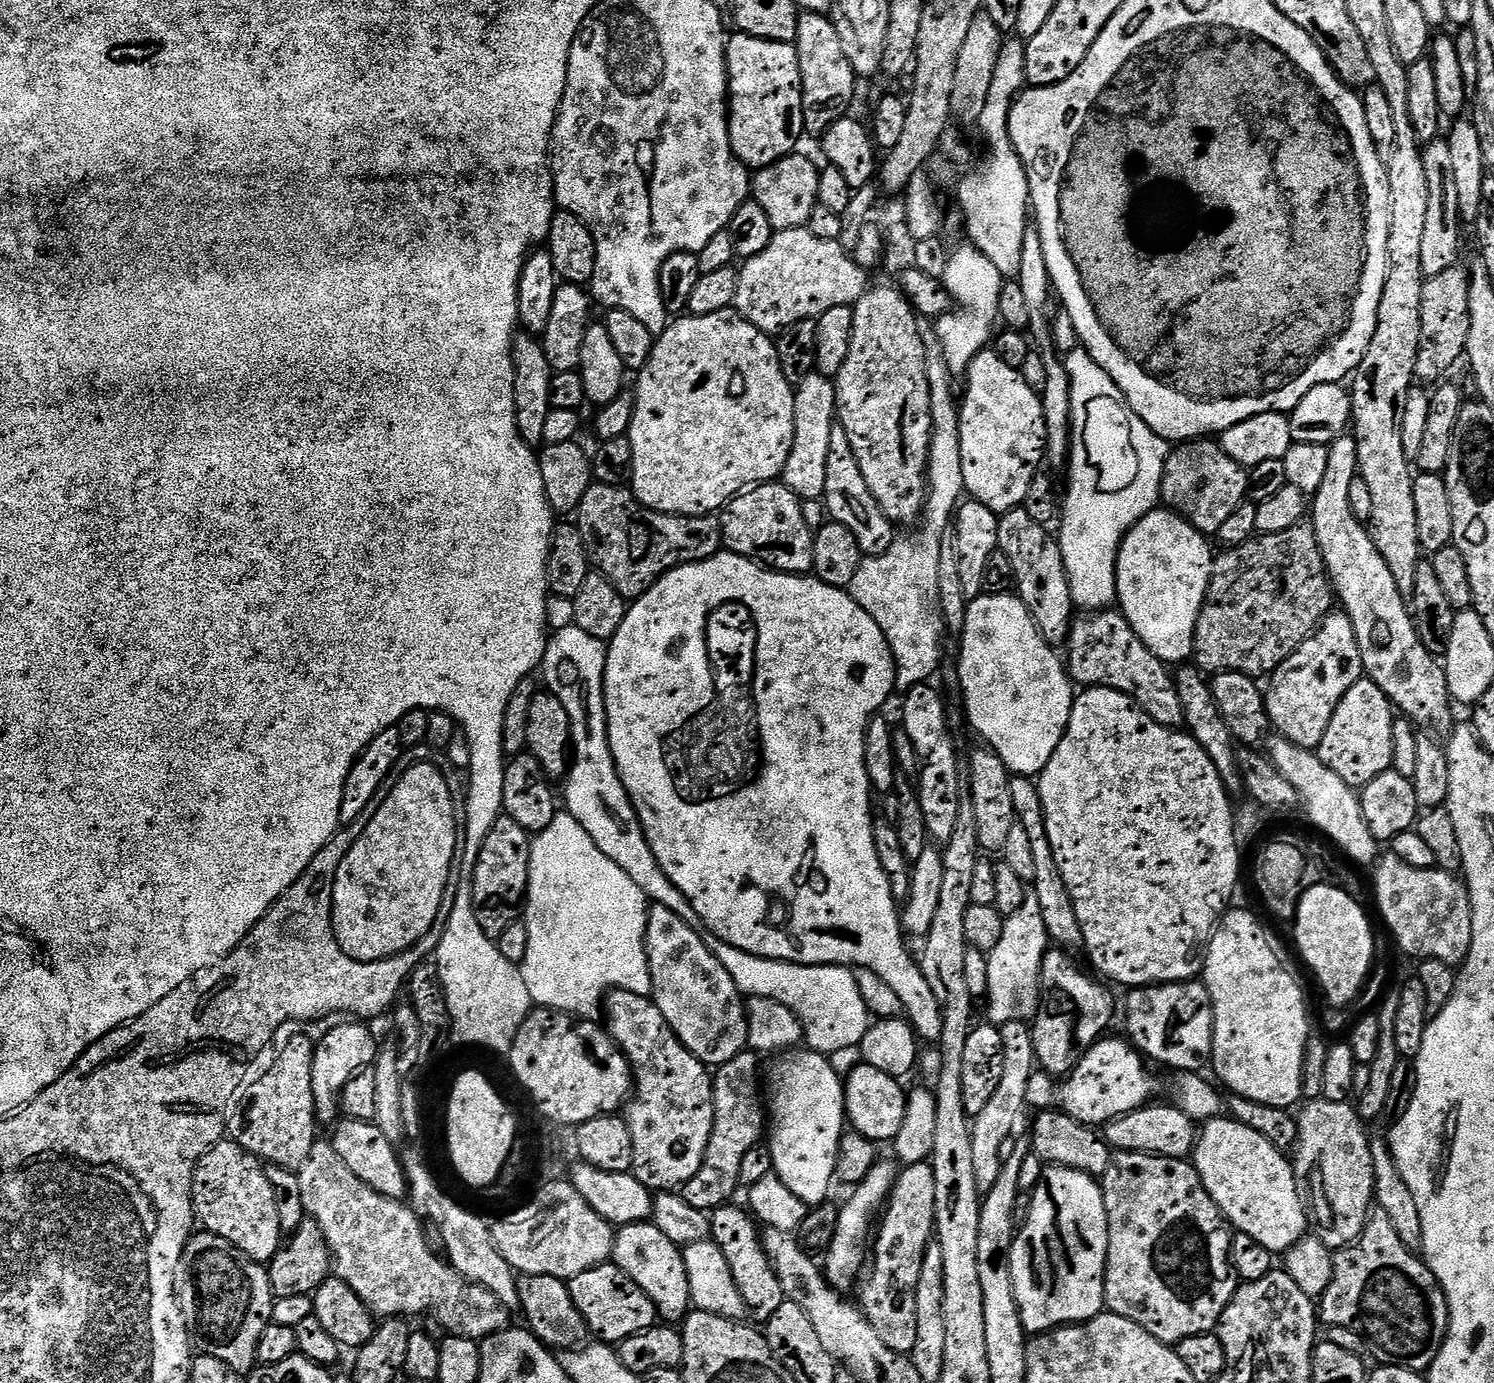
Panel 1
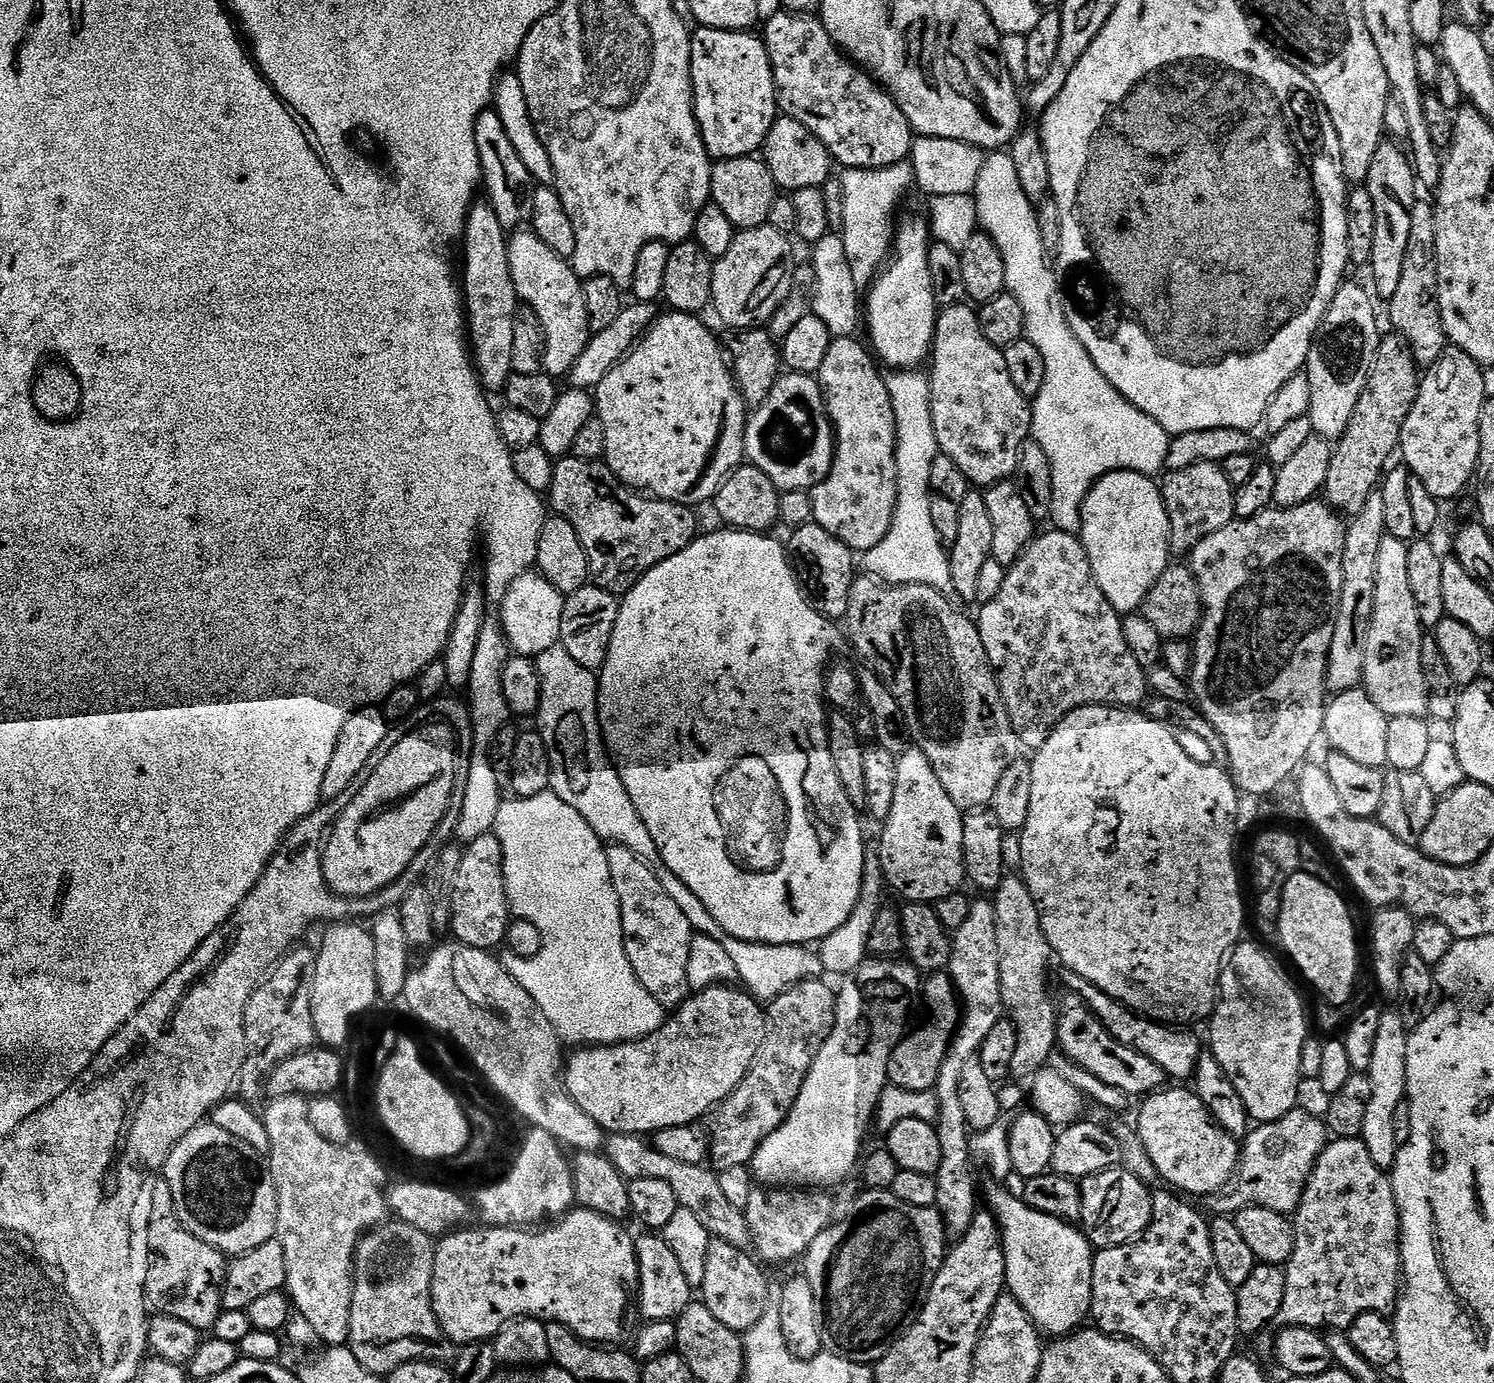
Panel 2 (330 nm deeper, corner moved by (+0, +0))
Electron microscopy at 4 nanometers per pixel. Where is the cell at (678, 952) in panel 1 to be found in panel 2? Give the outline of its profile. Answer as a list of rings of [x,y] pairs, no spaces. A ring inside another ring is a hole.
[[[608,844],[606,862],[610,862],[610,882],[614,882],[614,894],[618,894],[622,914],[622,934],[626,946],[626,958],[638,974],[638,982],[646,986],[650,998],[666,1010],[675,1010],[688,999],[693,991],[686,966],[690,963],[690,946],[694,929],[690,918],[682,914],[682,906],[666,894],[666,886],[658,882],[654,870],[621,844]]]

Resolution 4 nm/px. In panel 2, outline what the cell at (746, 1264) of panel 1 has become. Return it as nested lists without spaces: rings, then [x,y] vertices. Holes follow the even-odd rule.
[[[714,1238],[707,1248],[705,1277],[700,1289],[701,1301],[710,1314],[728,1329],[741,1334],[748,1332],[761,1320],[770,1304],[765,1274],[760,1272],[752,1259],[743,1256],[738,1248]]]

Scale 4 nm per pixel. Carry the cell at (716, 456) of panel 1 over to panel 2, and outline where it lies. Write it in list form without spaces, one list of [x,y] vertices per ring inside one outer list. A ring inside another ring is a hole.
[[[669,311],[668,316],[661,315],[648,331],[644,339],[616,364],[606,378],[594,390],[595,415],[606,426],[606,450],[604,451],[603,463],[608,465],[609,470],[617,476],[626,487],[639,490],[644,494],[651,494],[657,500],[679,500],[689,505],[704,504],[715,501],[716,492],[721,488],[728,477],[745,463],[744,455],[744,430],[748,427],[750,415],[749,405],[744,403],[744,395],[736,387],[736,377],[730,371],[729,361],[726,359],[725,349],[716,341],[716,336],[700,321],[699,315],[691,312]]]

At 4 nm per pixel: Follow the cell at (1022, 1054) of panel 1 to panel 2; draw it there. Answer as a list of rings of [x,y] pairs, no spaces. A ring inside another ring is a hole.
[[[1016,874],[1005,875],[993,897],[995,906],[995,929],[997,931],[999,969],[1001,971],[1002,1000],[1005,1017],[1015,1028],[1016,1042],[1011,1059],[1009,1073],[1018,1080],[1029,1079],[1043,1067],[1053,1055],[1056,1048],[1056,1021],[1058,1012],[1053,1006],[1046,988],[1046,958],[1051,957],[1051,948],[1046,942],[1042,930],[1041,918],[1033,895],[1025,886],[1023,877]]]

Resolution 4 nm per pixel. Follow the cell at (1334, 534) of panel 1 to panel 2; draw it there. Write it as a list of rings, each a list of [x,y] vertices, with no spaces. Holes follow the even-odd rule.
[[[1351,282],[1340,285],[1338,294],[1334,294],[1334,302],[1328,307],[1318,326],[1316,339],[1313,340],[1312,349],[1308,355],[1306,374],[1310,378],[1310,410],[1307,416],[1312,420],[1315,435],[1324,437],[1328,442],[1339,440],[1344,435],[1346,426],[1350,426],[1350,418],[1354,418],[1354,406],[1358,406],[1358,398],[1362,398],[1362,390],[1368,387],[1368,375],[1382,339],[1382,331],[1380,332],[1379,326],[1376,325],[1373,297],[1369,289],[1365,288]]]

